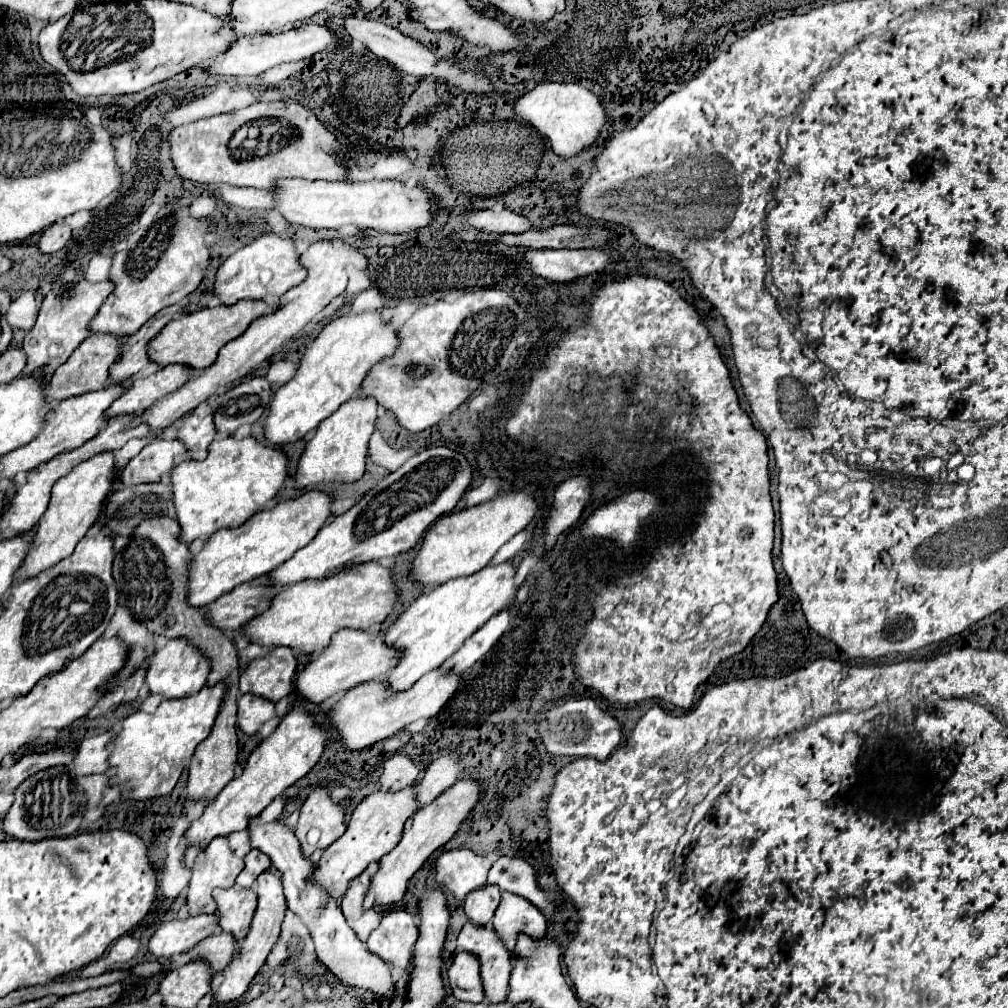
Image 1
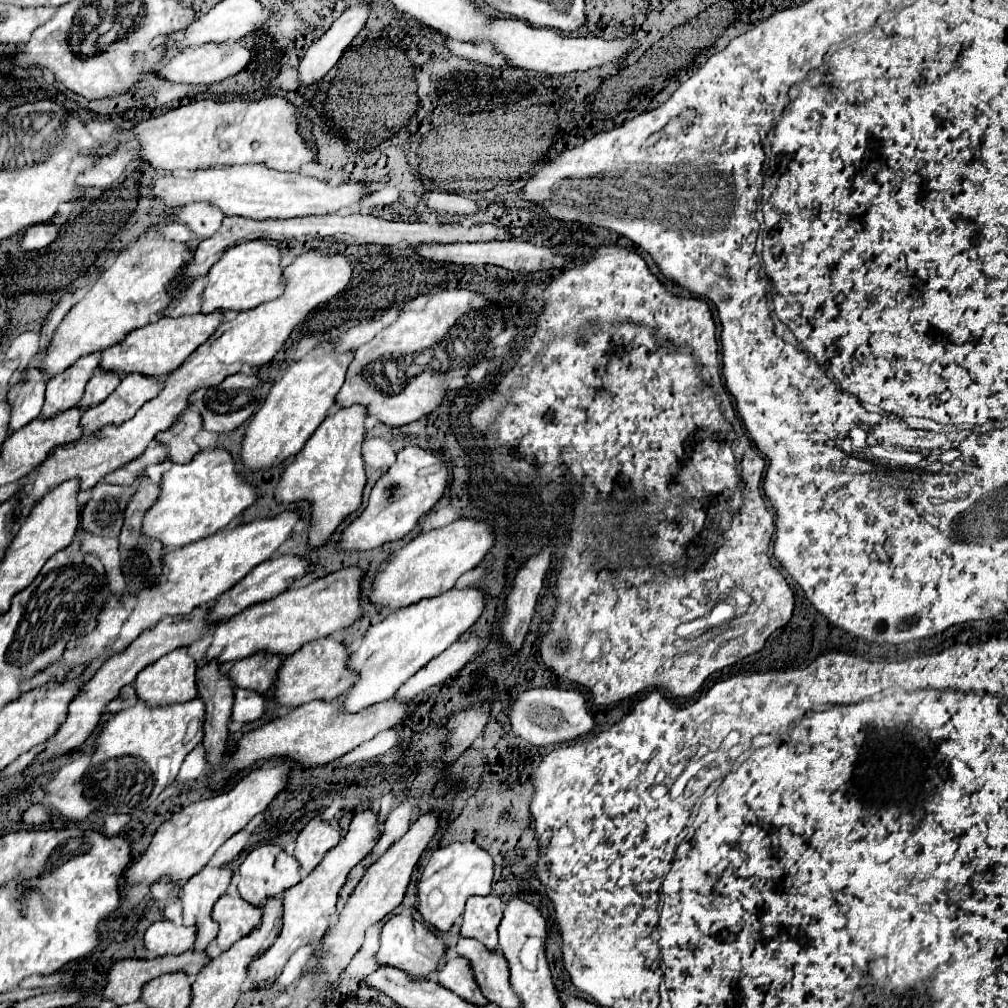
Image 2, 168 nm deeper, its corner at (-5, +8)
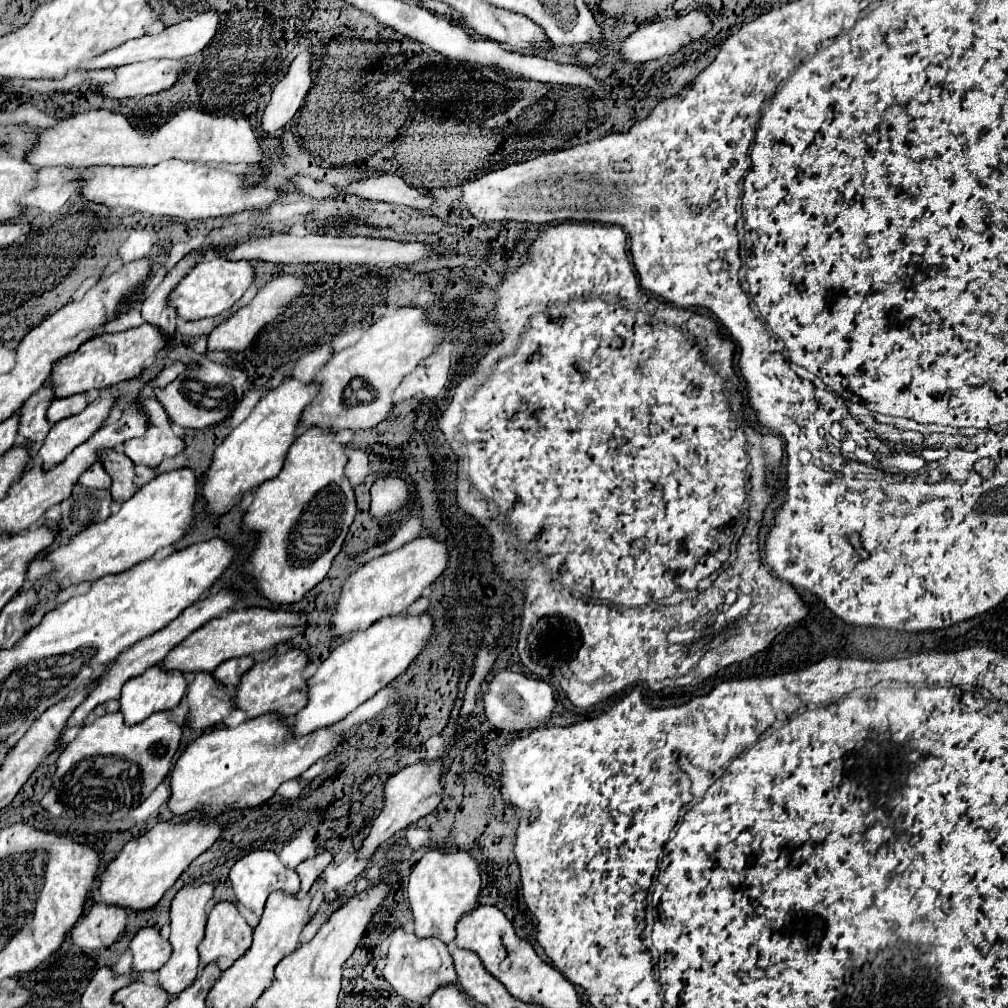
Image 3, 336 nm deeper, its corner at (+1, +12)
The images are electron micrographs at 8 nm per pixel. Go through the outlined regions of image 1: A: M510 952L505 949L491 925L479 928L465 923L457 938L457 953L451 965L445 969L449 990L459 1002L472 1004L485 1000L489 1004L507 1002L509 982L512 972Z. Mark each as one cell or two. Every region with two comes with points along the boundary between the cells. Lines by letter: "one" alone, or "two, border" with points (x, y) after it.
A: two, border (457, 952), (467, 951), (475, 958), (485, 999)

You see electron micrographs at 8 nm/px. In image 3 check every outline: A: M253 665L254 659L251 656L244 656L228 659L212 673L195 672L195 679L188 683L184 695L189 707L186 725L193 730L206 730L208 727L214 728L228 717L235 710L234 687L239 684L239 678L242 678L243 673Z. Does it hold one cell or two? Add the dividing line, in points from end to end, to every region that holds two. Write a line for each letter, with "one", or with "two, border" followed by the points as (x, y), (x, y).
A: two, border (211, 673), (218, 682), (233, 688)

